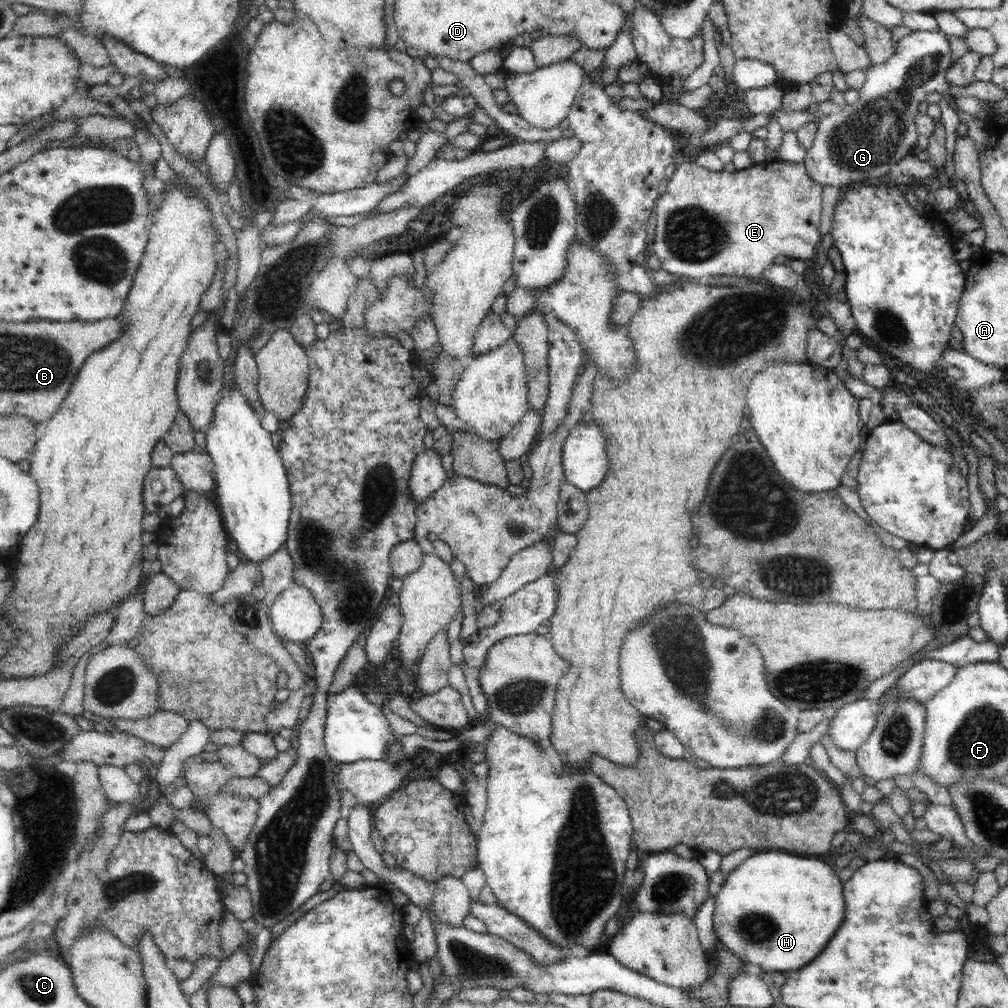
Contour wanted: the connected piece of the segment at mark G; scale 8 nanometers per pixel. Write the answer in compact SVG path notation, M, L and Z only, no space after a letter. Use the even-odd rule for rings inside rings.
M911 32L897 43L896 52L882 64L865 69L865 83L859 90L859 99L842 110L823 115L817 125L817 133L805 159L806 171L814 182L822 186L841 187L859 180L875 180L878 176L888 175L896 169L900 160L910 155L912 146L916 144L919 132L914 124L914 116L918 111L918 102L925 99L929 92L945 86L946 72L953 64L953 52L949 38L942 32Z

